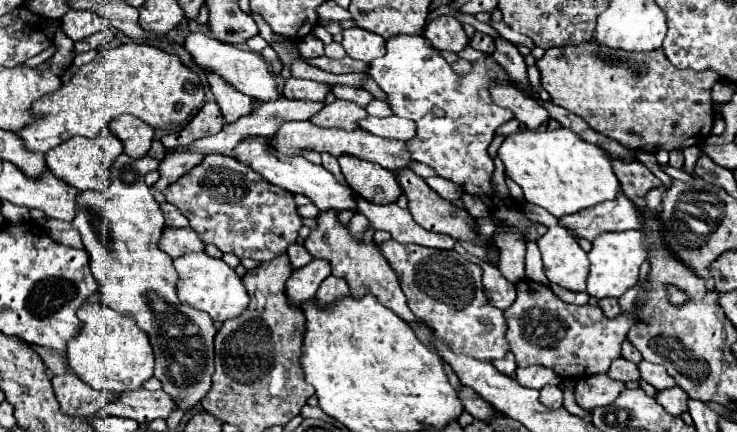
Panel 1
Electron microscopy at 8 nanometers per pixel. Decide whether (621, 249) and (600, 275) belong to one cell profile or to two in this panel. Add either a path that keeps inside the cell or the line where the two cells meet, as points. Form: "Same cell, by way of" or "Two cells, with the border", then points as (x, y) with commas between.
Same cell, by way of (603, 278)

